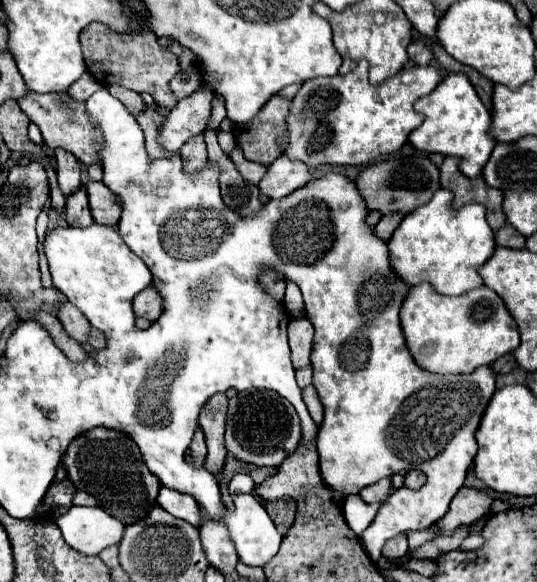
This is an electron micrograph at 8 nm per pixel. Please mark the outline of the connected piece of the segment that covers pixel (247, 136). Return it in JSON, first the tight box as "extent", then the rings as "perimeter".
{"extent":[232,95,290,167],"perimeter":[[[274,95],[248,125],[234,127],[232,133],[248,161],[256,161],[268,167],[274,159],[282,155],[276,137],[282,137],[286,131],[288,111],[290,111],[290,99]]]}

